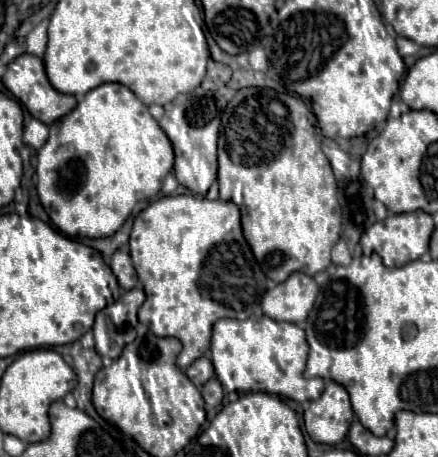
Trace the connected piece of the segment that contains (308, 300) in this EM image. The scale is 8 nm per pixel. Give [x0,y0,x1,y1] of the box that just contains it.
[261,272,319,322]

